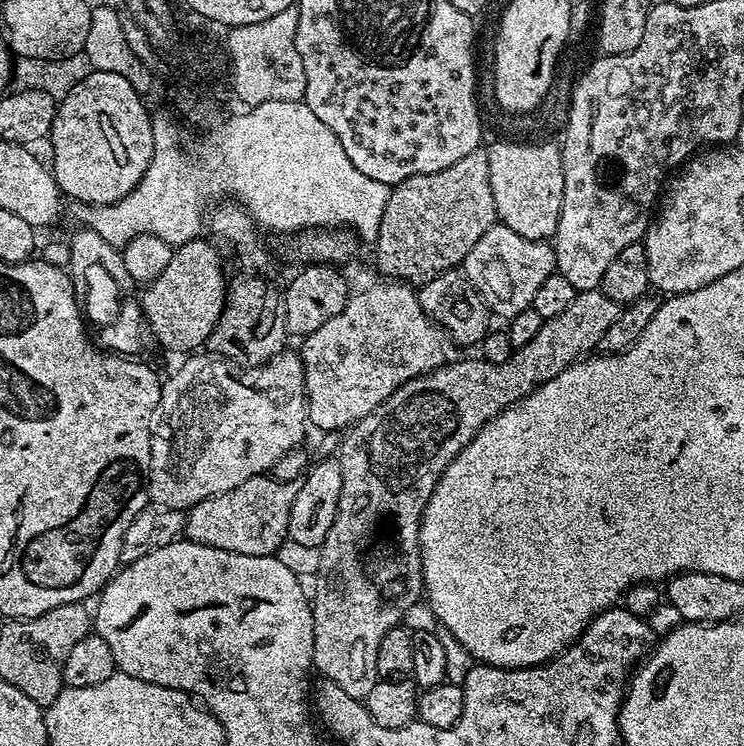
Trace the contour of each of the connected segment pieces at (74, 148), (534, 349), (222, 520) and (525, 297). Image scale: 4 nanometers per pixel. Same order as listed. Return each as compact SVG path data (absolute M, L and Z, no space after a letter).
M93 70L88 77L82 78L80 82L73 86L68 93L65 94L63 100L59 101L56 106L56 117L52 123L52 131L50 139L52 141L52 154L50 157L50 171L56 178L56 186L65 197L73 196L79 203L84 206L95 206L98 204L112 204L115 200L119 200L137 180L143 176L146 166L152 157L152 147L154 146L154 134L152 133L152 116L148 108L144 105L145 97L134 90L134 86L130 86L130 82L126 82L126 78L122 78L119 74L106 74Z
M599 290L577 292L574 302L570 306L566 306L566 310L562 310L560 314L554 314L554 318L543 321L538 334L530 342L527 342L526 345L513 350L510 358L506 358L506 362L499 364L483 358L475 358L476 360L453 359L451 362L442 365L441 368L436 368L433 372L427 372L421 376L415 376L413 380L408 380L401 388L394 390L394 394L390 394L390 398L386 398L386 402L382 402L377 406L369 416L364 416L361 420L357 420L355 424L351 425L343 433L338 449L338 459L340 461L340 469L342 470L342 494L338 498L338 514L334 518L334 526L330 526L330 534L326 534L323 544L319 545L321 552L319 575L321 577L325 576L325 580L321 582L316 596L314 592L310 600L312 621L314 622L314 654L312 655L312 662L315 671L317 673L320 671L319 675L323 679L342 686L342 690L346 690L346 694L350 694L359 701L363 701L370 694L370 690L374 690L378 679L376 671L378 642L382 642L386 630L396 628L405 619L407 609L421 603L424 596L424 579L420 574L420 516L424 513L430 494L436 489L440 475L446 470L448 463L476 437L480 427L486 422L493 420L503 408L508 408L511 404L518 403L523 396L530 395L540 384L544 384L550 378L554 378L554 374L558 374L566 365L572 364L585 354L591 353L595 349L592 347L595 344L597 347L603 341L606 330L610 330L614 318L618 318L620 310L621 305L616 304L610 298L606 298L604 292Z
M263 474L254 476L236 486L226 494L204 499L188 510L185 521L185 537L196 544L208 544L215 549L230 553L246 554L248 557L275 555L288 537L290 510L293 509L297 485L293 482L280 482L271 476Z
M497 222L474 242L474 250L466 254L462 271L493 317L511 318L531 308L538 286L556 272L556 249L542 240L522 238L522 234L514 234L514 230Z

